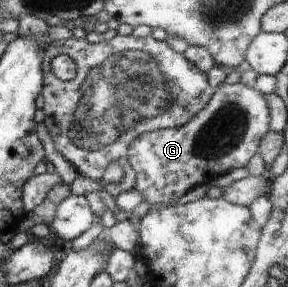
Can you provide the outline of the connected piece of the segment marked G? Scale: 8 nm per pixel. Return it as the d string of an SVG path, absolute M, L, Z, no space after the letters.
M240 81L231 85L230 83L222 83L221 85L214 88L212 98L208 101L208 104L200 111L197 115L194 115L186 124L179 126L178 128L171 129L154 129L153 131L145 132L140 136L137 136L131 143L128 149L128 158L132 168L135 172L135 189L143 196L143 200L153 204L169 204L174 205L177 200L188 192L188 190L194 188L199 184L210 184L215 178L234 170L234 168L245 167L248 164L248 160L258 152L258 147L261 138L266 134L271 128L269 108L267 100L263 97L264 94L255 88L250 88L249 86L244 86Z

